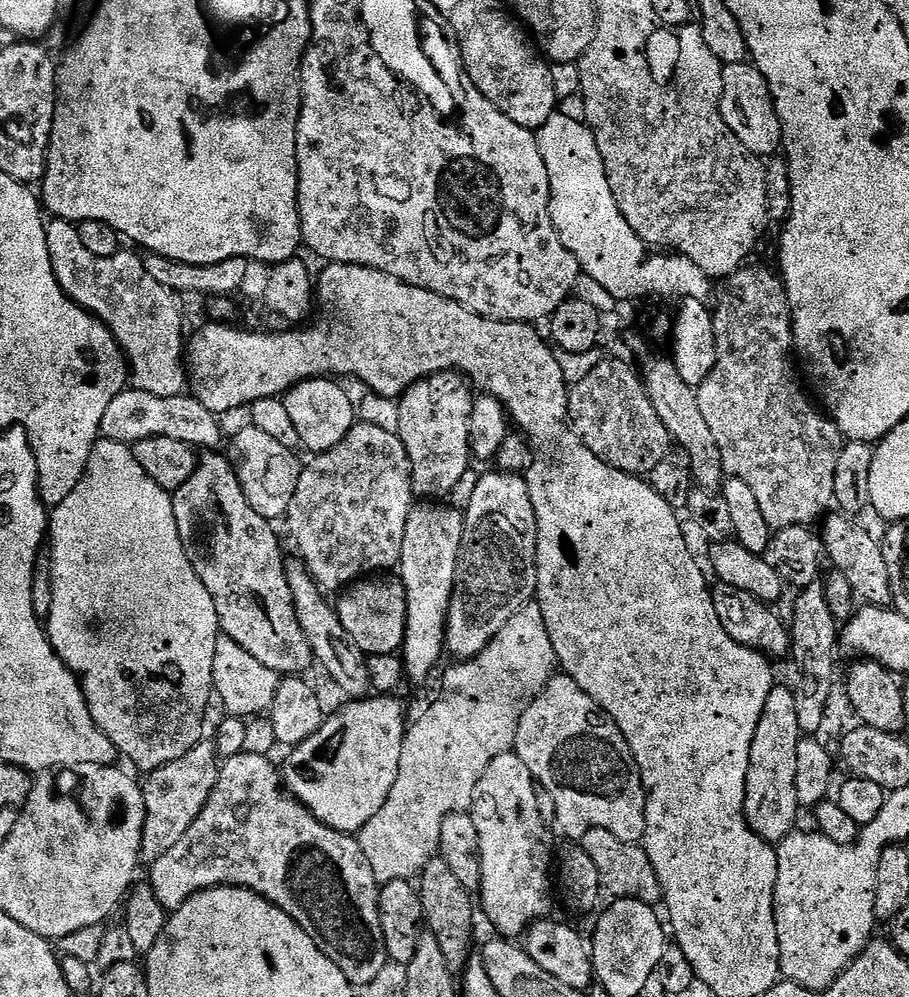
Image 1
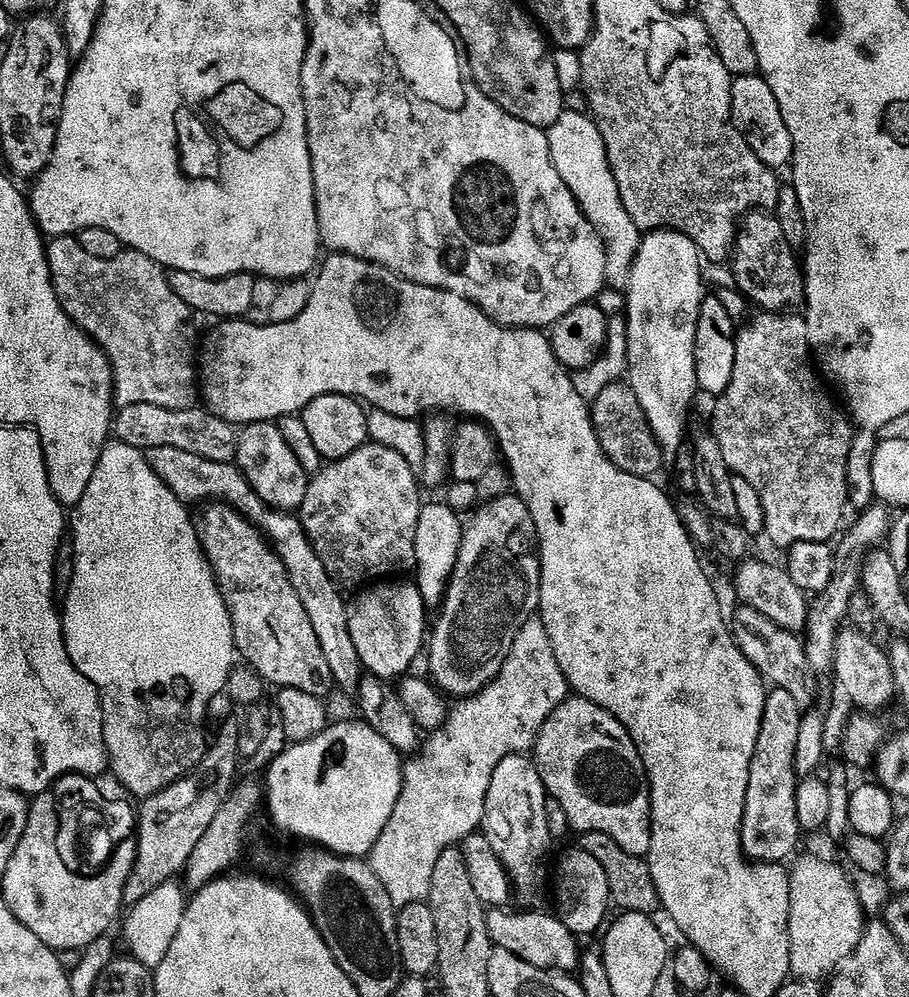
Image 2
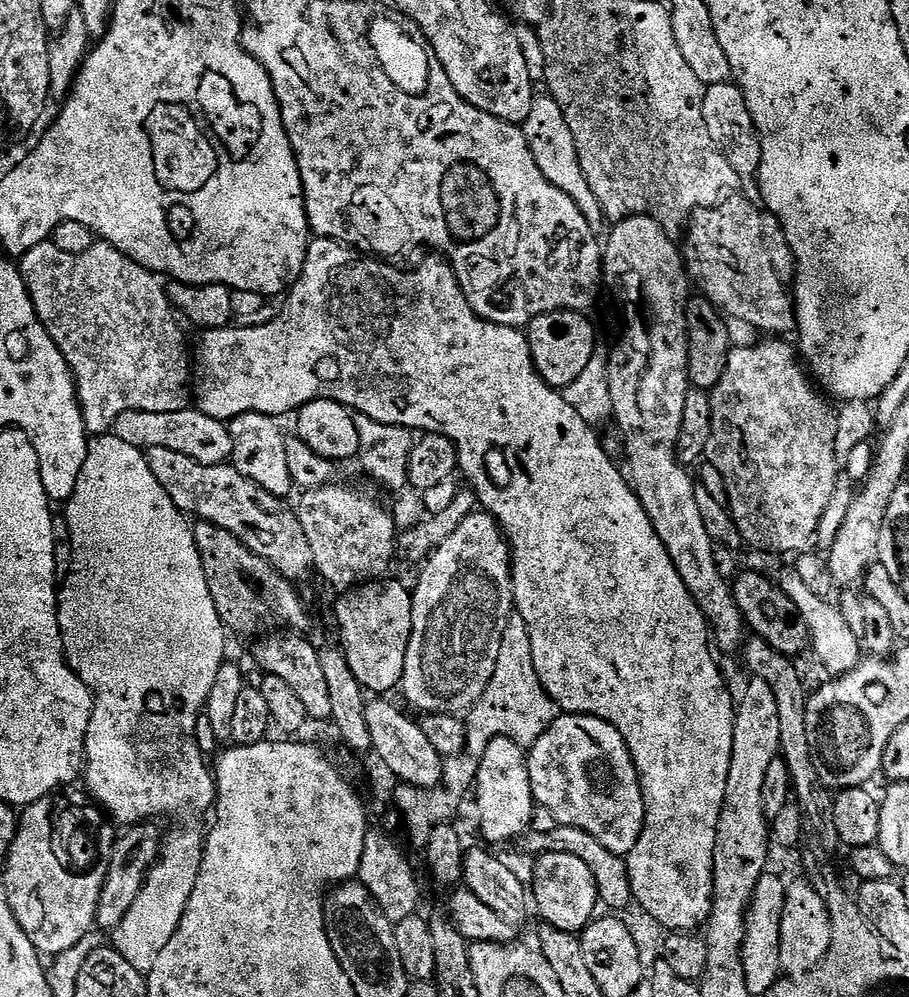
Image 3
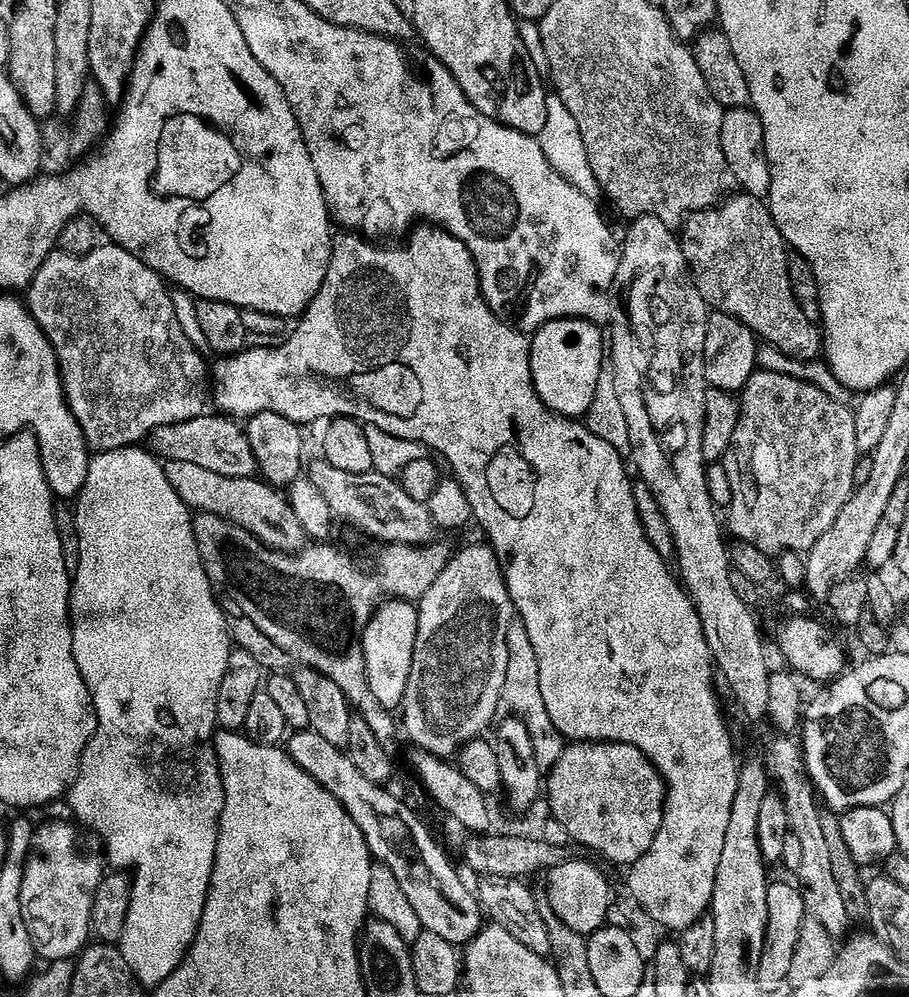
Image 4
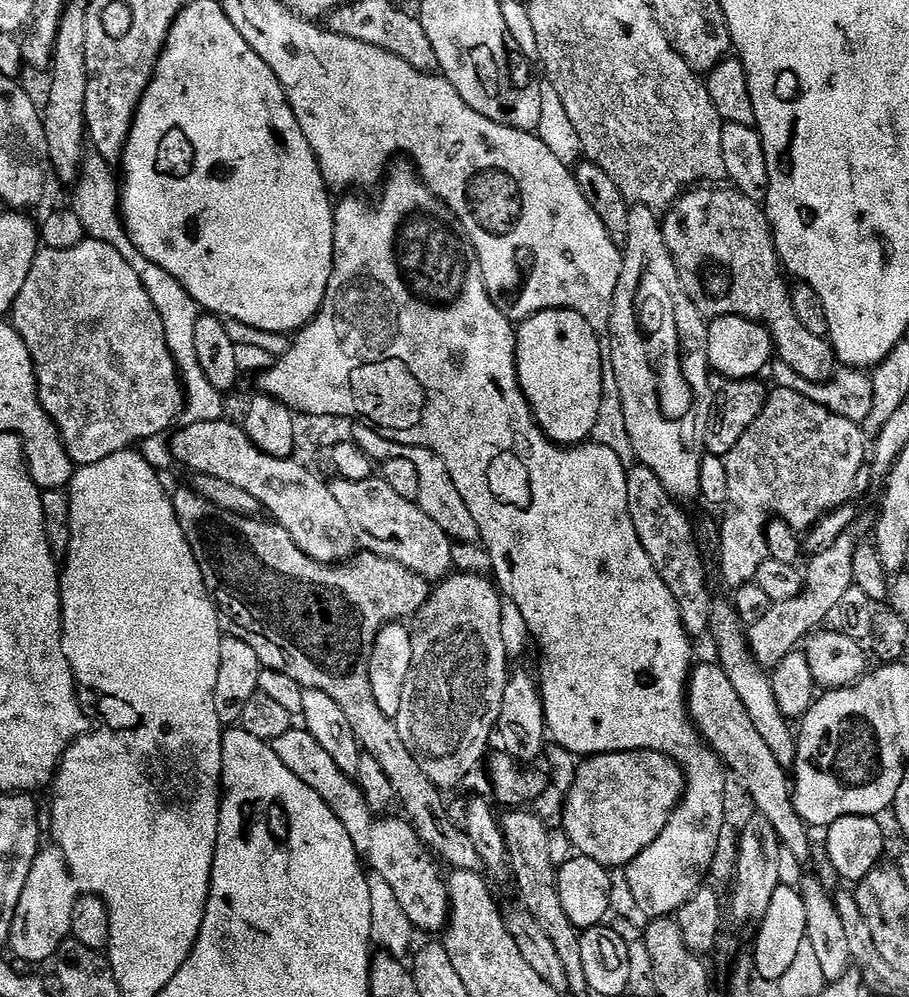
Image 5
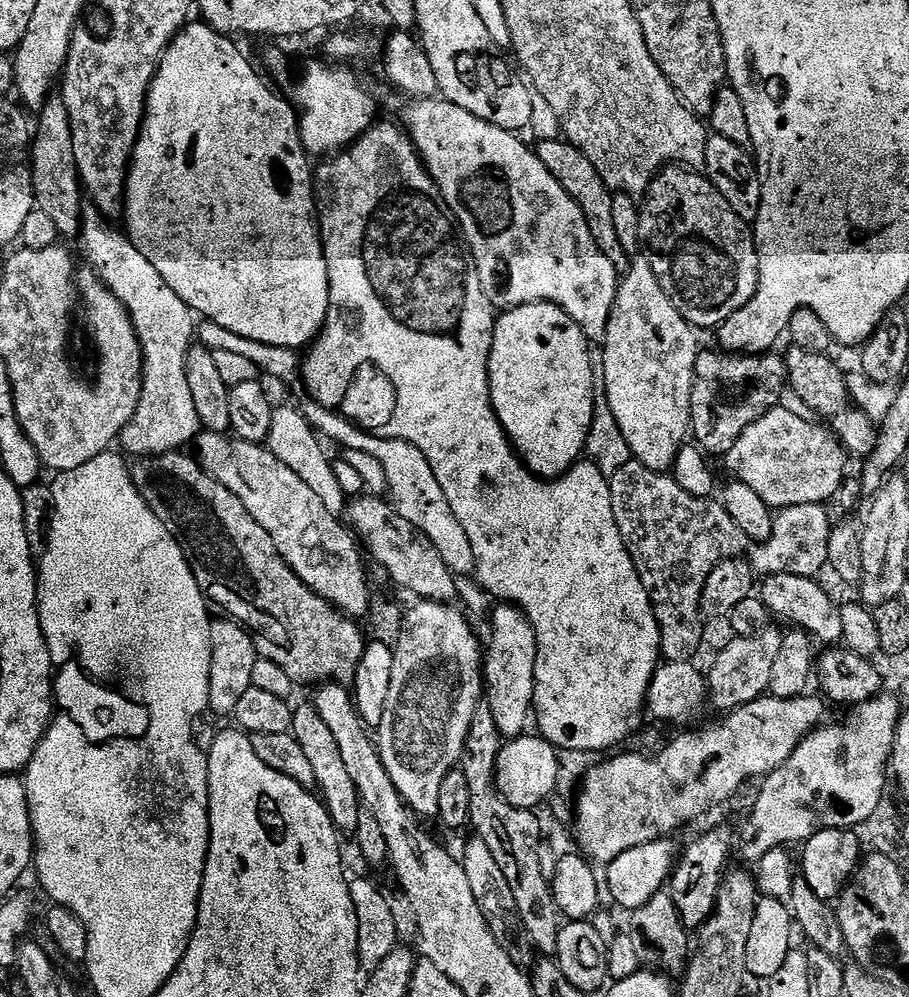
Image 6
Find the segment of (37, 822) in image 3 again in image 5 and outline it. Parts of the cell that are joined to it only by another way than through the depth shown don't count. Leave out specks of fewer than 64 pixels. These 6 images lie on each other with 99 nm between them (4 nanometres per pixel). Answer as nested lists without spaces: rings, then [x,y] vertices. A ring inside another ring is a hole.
[[[55,846],[41,847],[34,866],[30,868],[30,878],[26,878],[26,890],[22,890],[22,898],[6,941],[7,947],[12,947],[13,954],[28,964],[40,964],[48,959],[51,961],[60,945],[69,939],[77,895],[78,889],[62,850]]]

